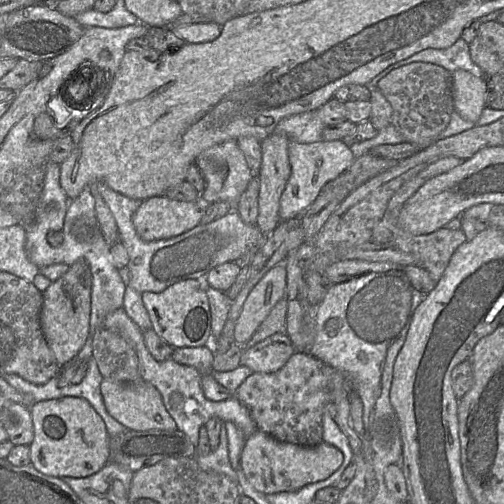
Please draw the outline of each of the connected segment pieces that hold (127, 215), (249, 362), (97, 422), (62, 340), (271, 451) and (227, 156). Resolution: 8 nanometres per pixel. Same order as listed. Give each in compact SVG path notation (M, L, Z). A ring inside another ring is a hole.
M97 182L97 189L116 221L119 240L125 246L129 262L130 281L127 286L139 293L160 293L182 280L201 279L214 267L225 262L236 262L251 247L262 247L266 237L256 224L245 223L236 209L208 224L198 224L178 236L155 241L145 241L137 234L132 217L142 201L114 191L104 182Z
M278 332L246 350L240 363L249 367L253 373L272 373L282 368L295 352L287 333Z
M62 397L34 402L30 407L34 438L29 445L31 465L53 477L88 477L111 460L111 437L105 422L84 398Z
M79 259L42 292L41 329L55 359L61 366L75 359L87 341L90 330L91 290L91 270L84 259Z
M257 430L246 439L239 465L255 490L264 494L274 494L294 492L308 484L323 481L340 467L342 461L342 453L324 441L313 447L305 447L278 441L269 434Z
M227 140L204 150L197 156L195 164L205 181L201 200L210 204L224 201L235 207L254 176L236 140Z

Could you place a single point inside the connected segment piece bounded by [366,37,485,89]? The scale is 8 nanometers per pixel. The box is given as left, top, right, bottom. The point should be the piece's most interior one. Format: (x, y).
(457, 56)

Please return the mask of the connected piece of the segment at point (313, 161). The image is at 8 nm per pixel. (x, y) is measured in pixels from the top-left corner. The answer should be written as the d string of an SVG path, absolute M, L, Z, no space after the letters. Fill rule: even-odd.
M289 140L288 155L291 174L280 198L279 217L281 221L300 217L316 200L323 186L348 169L355 159L350 148L341 140L311 144Z

